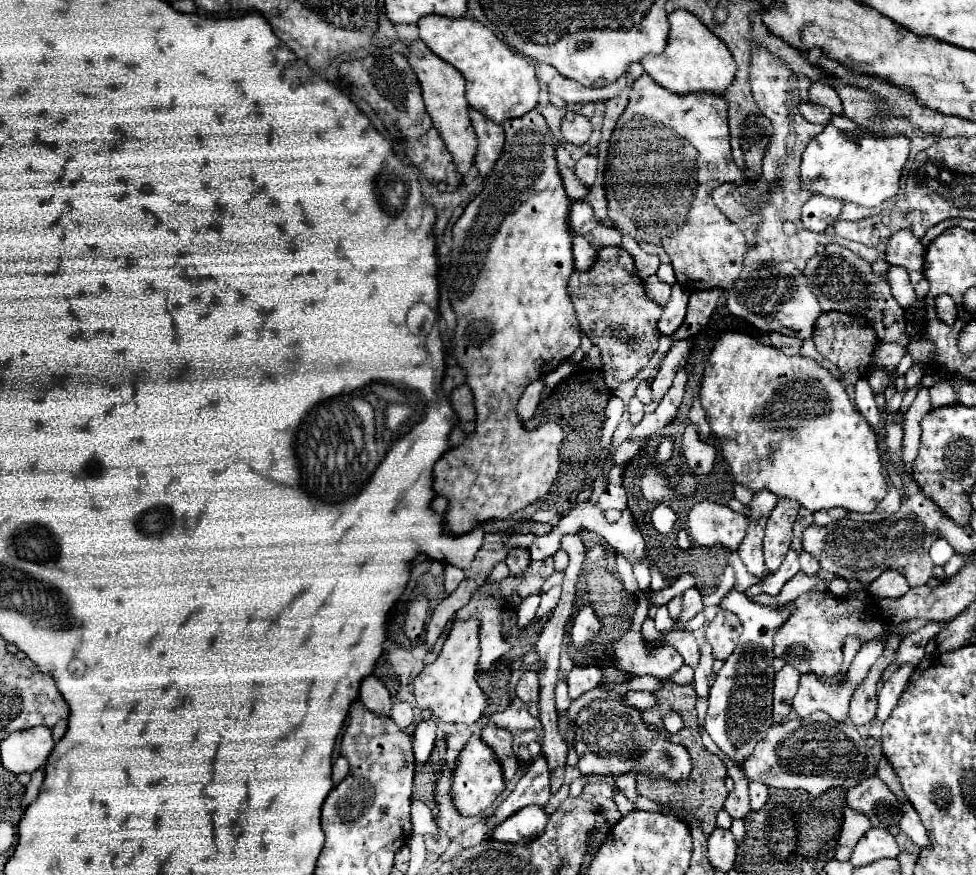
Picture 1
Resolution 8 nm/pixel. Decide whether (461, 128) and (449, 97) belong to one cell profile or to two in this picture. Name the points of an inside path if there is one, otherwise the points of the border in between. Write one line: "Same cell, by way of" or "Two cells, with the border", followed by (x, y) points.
Same cell, by way of (448, 117)

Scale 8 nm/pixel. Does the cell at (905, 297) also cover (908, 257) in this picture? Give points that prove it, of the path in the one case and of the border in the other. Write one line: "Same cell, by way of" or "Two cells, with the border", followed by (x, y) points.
Two cells, with the border (890, 266), (903, 266), (909, 272), (909, 277), (915, 289), (918, 299)

